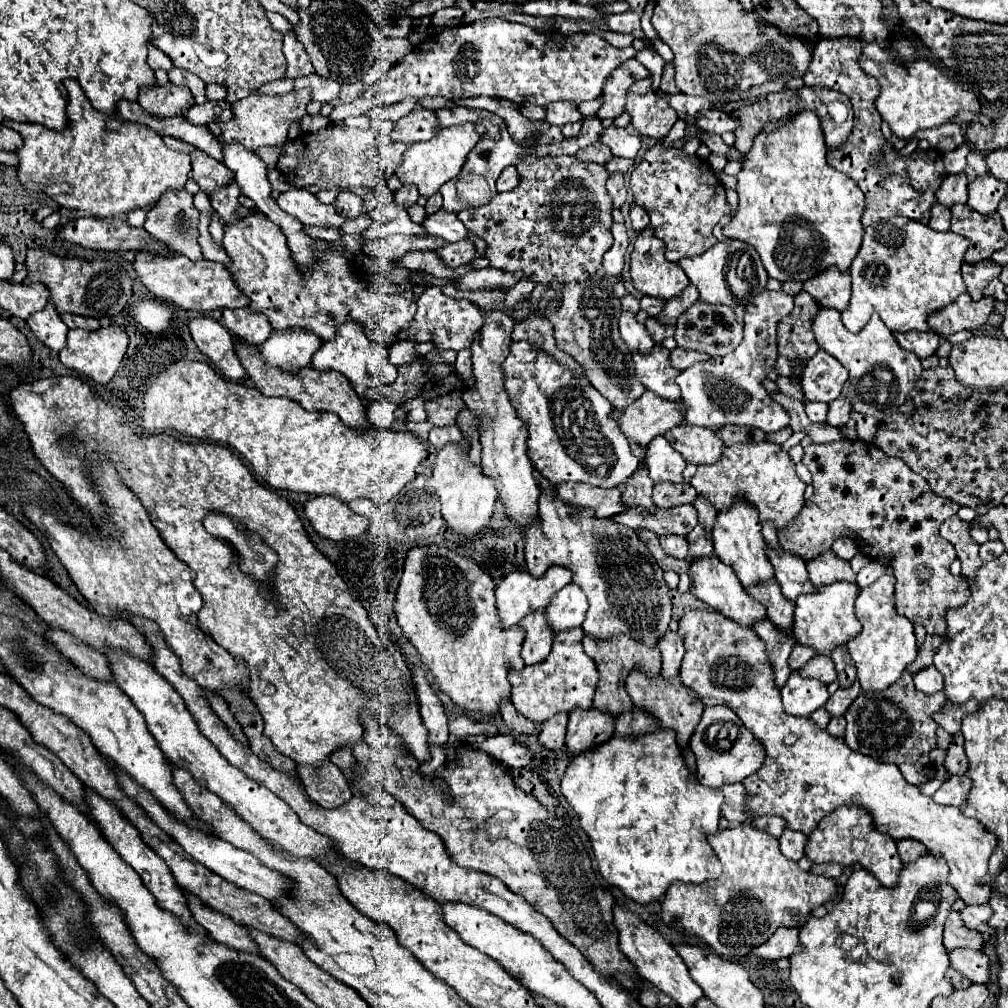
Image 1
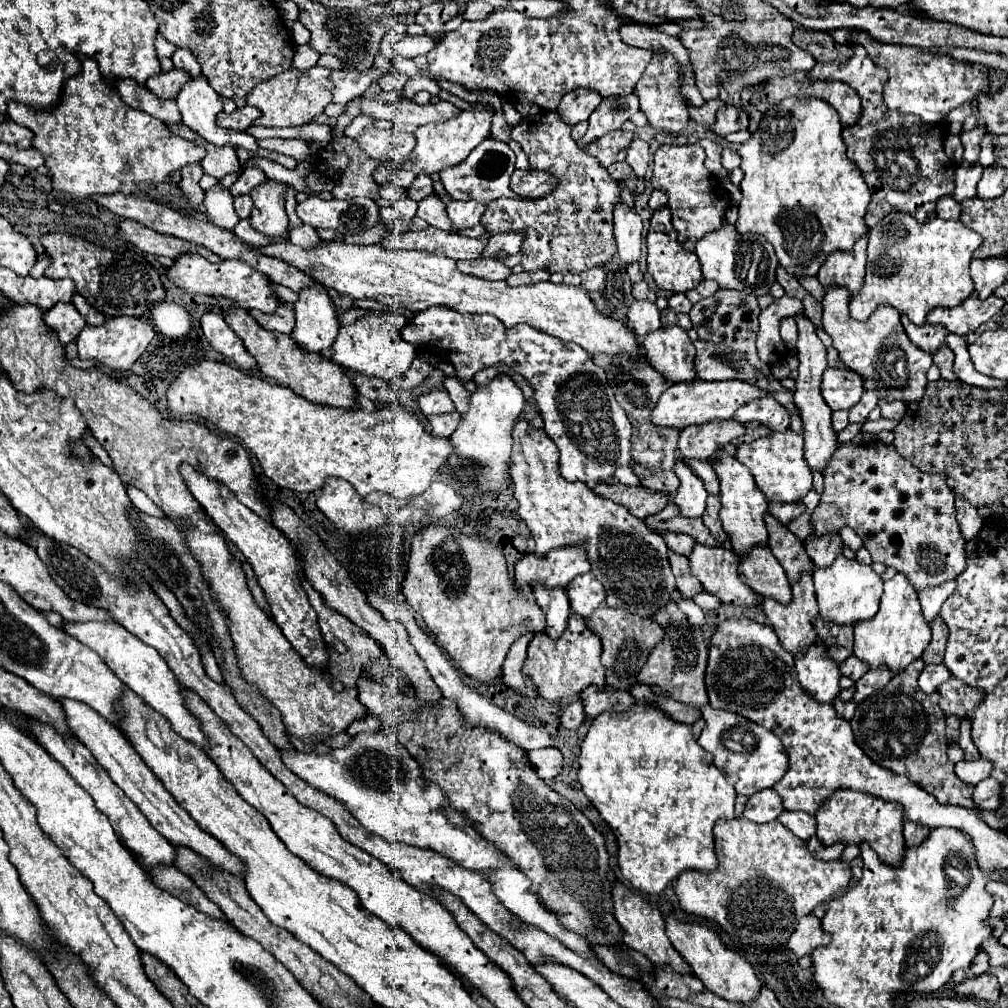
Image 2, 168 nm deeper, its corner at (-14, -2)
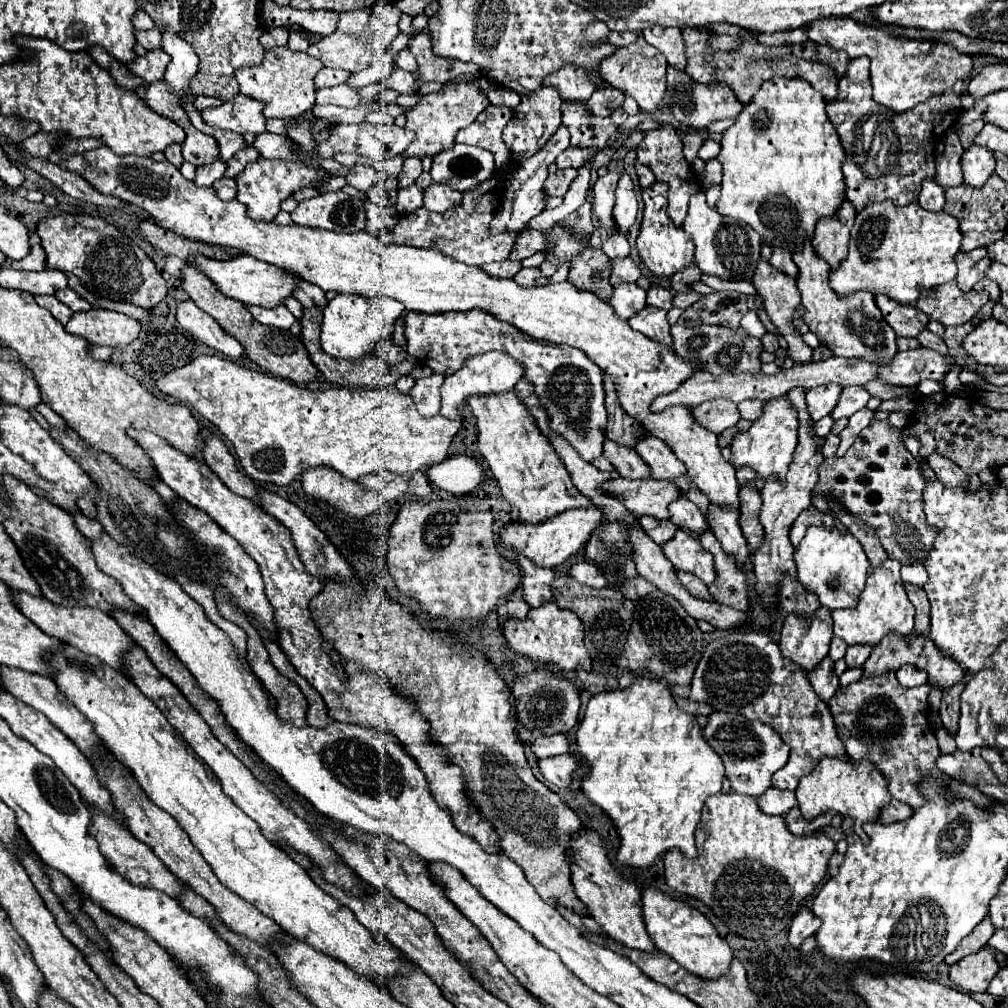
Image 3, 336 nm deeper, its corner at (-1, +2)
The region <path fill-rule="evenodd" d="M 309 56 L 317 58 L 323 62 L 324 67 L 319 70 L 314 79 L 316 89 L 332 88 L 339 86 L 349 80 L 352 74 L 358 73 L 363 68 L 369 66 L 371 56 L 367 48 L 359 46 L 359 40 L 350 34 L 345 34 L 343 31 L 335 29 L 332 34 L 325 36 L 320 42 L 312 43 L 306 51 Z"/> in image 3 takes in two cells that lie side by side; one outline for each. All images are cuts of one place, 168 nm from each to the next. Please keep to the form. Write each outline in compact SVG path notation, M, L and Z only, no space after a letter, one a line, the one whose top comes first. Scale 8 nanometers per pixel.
M338 29L320 42L312 43L306 53L321 60L324 67L346 70L346 73L352 74L367 68L371 62L369 50L361 48L356 37Z
M323 67L315 76L314 85L316 89L332 88L332 86L339 86L347 82L351 75L352 73L346 73L346 70Z

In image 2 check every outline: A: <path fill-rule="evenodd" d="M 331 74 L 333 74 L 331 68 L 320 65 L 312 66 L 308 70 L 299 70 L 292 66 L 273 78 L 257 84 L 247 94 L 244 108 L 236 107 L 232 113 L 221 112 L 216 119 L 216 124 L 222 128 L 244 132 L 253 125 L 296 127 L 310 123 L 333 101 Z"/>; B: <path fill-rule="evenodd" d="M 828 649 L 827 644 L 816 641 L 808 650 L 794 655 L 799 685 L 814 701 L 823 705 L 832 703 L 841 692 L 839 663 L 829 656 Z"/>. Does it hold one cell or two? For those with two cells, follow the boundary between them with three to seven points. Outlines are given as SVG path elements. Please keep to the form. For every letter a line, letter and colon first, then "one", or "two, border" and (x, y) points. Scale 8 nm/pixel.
A: two, border (246, 105), (253, 105), (261, 114), (253, 122), (254, 124)
B: one

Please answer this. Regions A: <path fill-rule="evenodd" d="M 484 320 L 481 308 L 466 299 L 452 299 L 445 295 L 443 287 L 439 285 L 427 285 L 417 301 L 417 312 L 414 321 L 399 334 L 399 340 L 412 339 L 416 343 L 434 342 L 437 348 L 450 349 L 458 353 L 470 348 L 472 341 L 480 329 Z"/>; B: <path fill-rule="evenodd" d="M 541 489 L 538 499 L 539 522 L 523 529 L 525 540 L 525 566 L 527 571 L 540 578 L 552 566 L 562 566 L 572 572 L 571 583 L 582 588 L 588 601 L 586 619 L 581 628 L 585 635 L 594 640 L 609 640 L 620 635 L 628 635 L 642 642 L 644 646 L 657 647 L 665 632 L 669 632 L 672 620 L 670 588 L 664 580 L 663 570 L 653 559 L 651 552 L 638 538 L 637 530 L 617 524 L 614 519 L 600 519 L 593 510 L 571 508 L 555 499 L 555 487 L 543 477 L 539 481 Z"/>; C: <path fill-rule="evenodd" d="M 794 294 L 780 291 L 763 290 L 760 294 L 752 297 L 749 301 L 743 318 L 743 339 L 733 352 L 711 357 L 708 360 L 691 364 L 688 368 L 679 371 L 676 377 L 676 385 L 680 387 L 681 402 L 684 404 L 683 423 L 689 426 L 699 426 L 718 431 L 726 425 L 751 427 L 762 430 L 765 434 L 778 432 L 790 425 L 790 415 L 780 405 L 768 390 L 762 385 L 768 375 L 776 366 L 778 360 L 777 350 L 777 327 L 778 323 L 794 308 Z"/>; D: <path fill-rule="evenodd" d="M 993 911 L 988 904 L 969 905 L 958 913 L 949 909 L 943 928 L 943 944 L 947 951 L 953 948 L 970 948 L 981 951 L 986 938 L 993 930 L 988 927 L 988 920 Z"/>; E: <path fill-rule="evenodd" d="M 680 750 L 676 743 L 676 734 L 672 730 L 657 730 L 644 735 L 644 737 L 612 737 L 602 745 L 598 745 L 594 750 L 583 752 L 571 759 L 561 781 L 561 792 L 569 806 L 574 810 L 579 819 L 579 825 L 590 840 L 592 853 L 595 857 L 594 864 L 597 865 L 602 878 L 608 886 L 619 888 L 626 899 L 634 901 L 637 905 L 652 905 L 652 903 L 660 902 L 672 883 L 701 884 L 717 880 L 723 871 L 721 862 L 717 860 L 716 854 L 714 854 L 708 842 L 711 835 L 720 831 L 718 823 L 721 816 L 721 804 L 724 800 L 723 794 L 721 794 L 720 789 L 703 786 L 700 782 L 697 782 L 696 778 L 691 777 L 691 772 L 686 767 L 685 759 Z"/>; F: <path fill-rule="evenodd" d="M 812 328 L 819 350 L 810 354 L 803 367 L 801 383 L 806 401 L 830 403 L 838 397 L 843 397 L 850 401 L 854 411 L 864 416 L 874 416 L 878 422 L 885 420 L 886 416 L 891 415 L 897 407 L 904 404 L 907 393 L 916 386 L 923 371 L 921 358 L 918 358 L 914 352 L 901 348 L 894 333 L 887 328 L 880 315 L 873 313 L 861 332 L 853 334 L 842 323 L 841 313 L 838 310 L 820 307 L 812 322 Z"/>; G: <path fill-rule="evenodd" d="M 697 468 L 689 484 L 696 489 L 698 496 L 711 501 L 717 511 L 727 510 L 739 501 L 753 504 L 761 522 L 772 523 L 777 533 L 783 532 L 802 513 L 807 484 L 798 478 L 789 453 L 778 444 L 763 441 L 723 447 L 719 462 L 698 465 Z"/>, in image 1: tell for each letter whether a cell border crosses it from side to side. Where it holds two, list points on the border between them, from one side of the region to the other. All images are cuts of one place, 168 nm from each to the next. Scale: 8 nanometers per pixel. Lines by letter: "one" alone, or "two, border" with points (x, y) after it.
A: one
B: one
C: one
D: two, border (959, 913), (959, 918), (967, 927), (983, 934)
E: one
F: two, border (819, 348), (821, 347), (830, 353), (848, 372), (848, 377), (840, 391), (841, 396)
G: one

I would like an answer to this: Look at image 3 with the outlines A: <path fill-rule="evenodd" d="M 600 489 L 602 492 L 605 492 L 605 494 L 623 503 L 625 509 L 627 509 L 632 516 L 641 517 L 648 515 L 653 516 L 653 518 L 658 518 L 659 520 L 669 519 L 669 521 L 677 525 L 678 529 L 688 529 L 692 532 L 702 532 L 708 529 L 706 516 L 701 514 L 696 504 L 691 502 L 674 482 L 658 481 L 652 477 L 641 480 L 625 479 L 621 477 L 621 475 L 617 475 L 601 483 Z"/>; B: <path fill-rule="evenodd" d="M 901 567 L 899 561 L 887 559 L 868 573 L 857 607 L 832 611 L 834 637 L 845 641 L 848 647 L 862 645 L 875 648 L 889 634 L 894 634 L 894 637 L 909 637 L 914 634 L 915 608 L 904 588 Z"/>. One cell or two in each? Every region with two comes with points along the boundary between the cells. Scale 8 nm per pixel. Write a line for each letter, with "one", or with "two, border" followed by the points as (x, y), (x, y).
A: two, border (682, 493), (666, 507), (668, 518)
B: one

